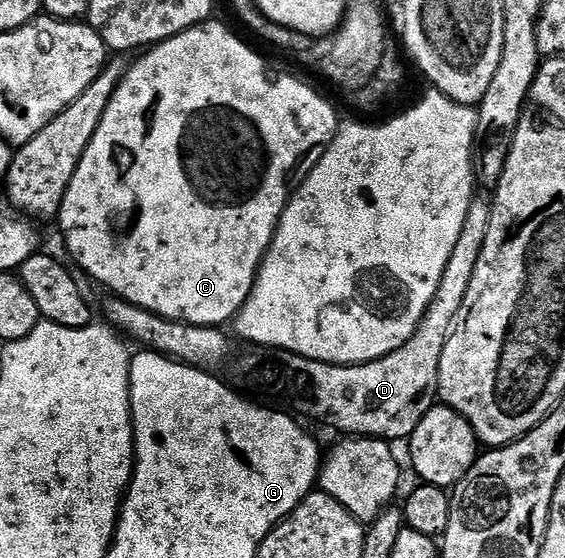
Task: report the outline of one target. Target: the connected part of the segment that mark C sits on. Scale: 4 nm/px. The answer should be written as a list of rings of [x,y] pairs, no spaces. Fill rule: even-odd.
[[[207,21],[197,23],[192,29],[180,33],[163,43],[143,50],[138,60],[126,68],[126,75],[120,81],[92,141],[84,149],[80,165],[66,190],[60,212],[62,235],[70,255],[95,279],[103,283],[119,299],[127,299],[132,305],[148,309],[165,319],[178,319],[201,327],[222,327],[229,324],[238,310],[246,304],[254,288],[254,279],[262,258],[270,248],[272,237],[278,228],[286,202],[292,194],[290,178],[294,170],[303,163],[309,169],[320,161],[326,146],[334,139],[340,126],[338,111],[318,91],[301,83],[294,75],[277,75],[266,68],[266,63],[245,43],[237,39],[222,23]]]

